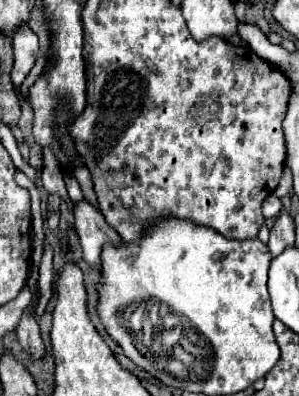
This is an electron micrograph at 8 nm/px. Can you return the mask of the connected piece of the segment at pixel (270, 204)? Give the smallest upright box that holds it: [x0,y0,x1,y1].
[262,194,282,220]

